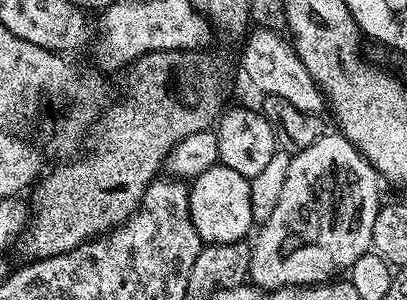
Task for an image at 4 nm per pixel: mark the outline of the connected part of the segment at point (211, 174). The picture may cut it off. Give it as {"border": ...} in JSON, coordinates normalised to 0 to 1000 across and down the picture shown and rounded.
{"border":[[[528,550],[477,590],[462,633],[472,750],[482,750],[482,777],[499,813],[590,807],[612,787],[614,757],[619,770],[627,753],[612,657],[614,600],[580,577],[580,563]]]}

